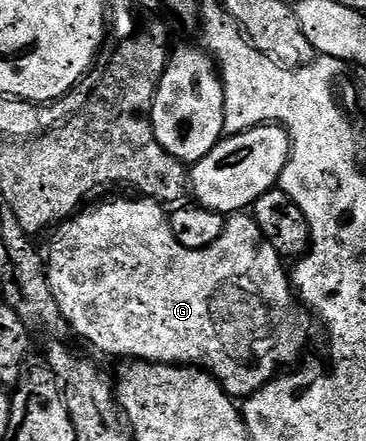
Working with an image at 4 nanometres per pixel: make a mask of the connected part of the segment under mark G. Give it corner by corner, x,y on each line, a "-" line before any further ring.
146,197
134,198
115,199
112,203
103,203
100,207
93,208
88,215
76,214
54,232
55,244
51,247
51,256
48,254
45,259
47,281
70,330
72,332
75,330
85,342
92,343
99,351
104,351
107,355
120,355
123,361
177,363
184,367
200,368
212,375
221,384
223,390
232,397
246,397
257,393
284,369
294,368
300,362
299,350
307,339
309,315
297,302
288,268
283,268
285,266
283,256
277,253
277,249
273,249
273,245
269,245
265,233
261,233
257,225
254,214
236,213
230,216
224,222
221,237
217,237
217,241
213,241
213,245
209,245
204,251
198,251
185,249
185,245
181,245
177,237
173,237
168,212
156,200

